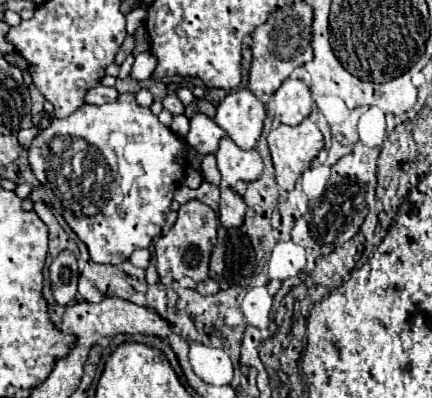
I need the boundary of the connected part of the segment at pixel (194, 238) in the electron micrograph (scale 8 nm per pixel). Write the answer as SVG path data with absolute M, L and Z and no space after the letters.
M190 200L178 210L178 220L170 228L168 234L158 236L154 240L154 252L156 252L156 268L160 279L182 280L190 278L194 284L208 278L208 264L210 264L210 252L216 242L216 228L218 228L218 216L216 212L202 204L200 200Z

